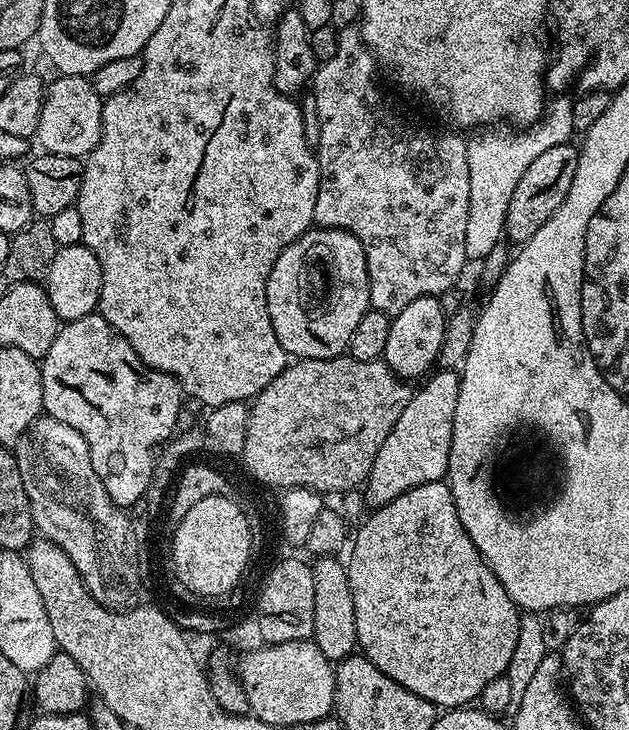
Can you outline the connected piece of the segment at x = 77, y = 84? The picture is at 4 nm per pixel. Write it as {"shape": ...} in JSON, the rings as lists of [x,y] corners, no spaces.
{"shape":[[[61,76],[47,89],[35,135],[43,151],[59,156],[87,157],[98,146],[102,134],[104,100],[96,93],[87,76]]]}

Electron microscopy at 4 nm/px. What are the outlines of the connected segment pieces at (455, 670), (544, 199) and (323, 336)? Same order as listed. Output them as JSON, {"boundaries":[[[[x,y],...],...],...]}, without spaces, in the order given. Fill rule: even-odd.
{"boundaries":[[[[435,480],[422,486],[414,486],[414,490],[406,490],[406,494],[394,498],[389,504],[375,509],[371,514],[373,516],[357,530],[356,541],[353,539],[350,544],[352,553],[349,554],[348,560],[346,559],[350,594],[354,594],[354,622],[358,626],[356,643],[359,651],[370,662],[374,662],[374,666],[378,666],[382,674],[394,678],[398,686],[406,686],[406,690],[418,694],[418,698],[426,698],[431,704],[435,704],[437,709],[451,710],[479,701],[482,690],[486,690],[487,684],[507,673],[510,658],[514,655],[514,646],[518,643],[521,609],[517,608],[510,594],[506,594],[502,582],[498,582],[494,570],[490,570],[488,563],[481,558],[474,542],[470,542],[470,534],[466,534],[458,518],[458,510],[454,506],[454,494],[448,489],[447,483]]],[[[569,142],[544,150],[530,162],[530,167],[522,174],[522,179],[510,198],[509,209],[506,210],[504,234],[507,241],[512,240],[516,246],[523,244],[557,212],[558,206],[565,201],[566,194],[569,193],[579,156],[579,149]]],[[[313,226],[278,254],[266,282],[270,322],[278,342],[296,360],[343,356],[358,322],[370,310],[370,282],[362,242],[341,228]]]]}

